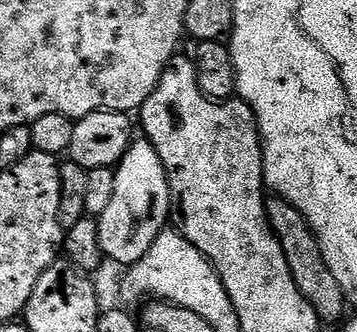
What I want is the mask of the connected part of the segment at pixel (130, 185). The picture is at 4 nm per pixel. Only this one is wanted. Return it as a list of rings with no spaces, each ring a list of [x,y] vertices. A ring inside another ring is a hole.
[[[149,138],[136,140],[119,160],[114,171],[111,204],[97,218],[97,240],[105,258],[128,265],[145,260],[160,232],[169,224],[172,191],[167,174],[168,169]]]

